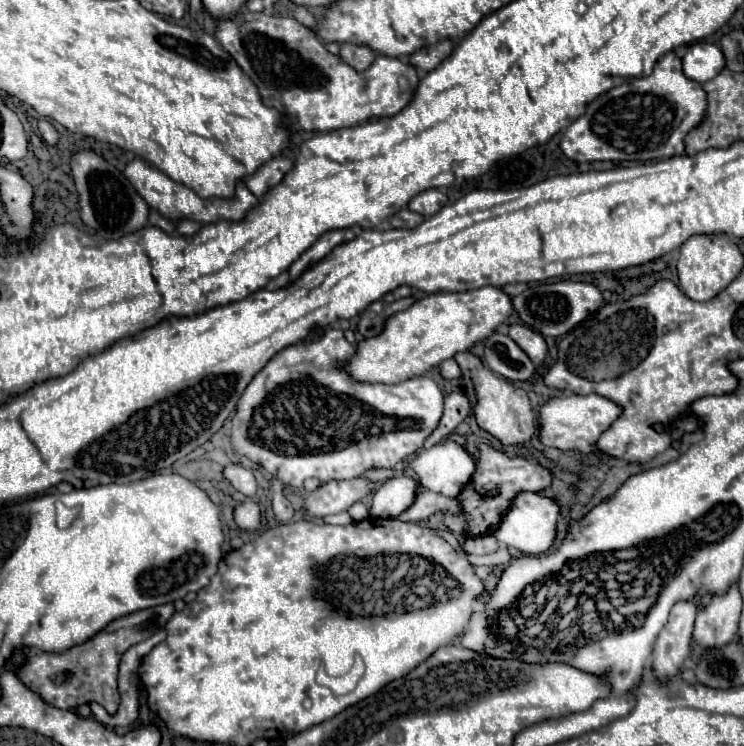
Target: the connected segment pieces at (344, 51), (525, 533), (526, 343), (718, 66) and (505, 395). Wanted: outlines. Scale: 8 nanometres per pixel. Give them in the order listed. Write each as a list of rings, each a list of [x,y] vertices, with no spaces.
[[[344,42],[344,44],[340,44],[340,58],[344,58],[344,62],[348,62],[352,68],[362,70],[374,62],[376,52],[368,46],[362,46],[362,44]]]
[[[524,492],[514,498],[508,514],[502,518],[500,526],[492,534],[498,538],[498,542],[506,546],[514,546],[528,556],[536,556],[552,546],[556,536],[556,520],[558,520],[558,504],[554,500],[542,498],[540,494]]]
[[[512,324],[510,326],[510,338],[532,358],[532,362],[538,366],[544,356],[546,356],[546,342],[540,332],[522,326],[522,324]]]
[[[696,42],[688,46],[688,52],[682,58],[684,74],[696,82],[712,80],[724,68],[724,54],[716,44]]]
[[[460,352],[454,356],[454,360],[458,362],[458,366],[462,370],[462,378],[460,378],[462,392],[468,396],[468,400],[474,408],[476,424],[482,430],[486,430],[488,434],[498,438],[502,444],[524,444],[528,438],[534,436],[534,432],[536,432],[536,410],[530,404],[526,390],[516,388],[510,382],[506,382],[504,378],[496,376],[472,352]]]

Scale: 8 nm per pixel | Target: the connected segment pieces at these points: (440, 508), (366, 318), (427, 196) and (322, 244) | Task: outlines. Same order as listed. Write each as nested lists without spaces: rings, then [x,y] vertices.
[[[418,484],[412,506],[406,508],[398,518],[404,520],[404,522],[408,522],[408,520],[410,522],[420,522],[420,520],[426,520],[434,512],[458,514],[460,512],[460,504],[458,504],[456,498],[448,498],[448,496],[436,494],[436,492],[428,490],[426,486]]]
[[[410,296],[410,298],[396,300],[396,302],[392,302],[392,304],[388,304],[388,302],[384,302],[384,300],[372,302],[372,306],[368,306],[368,308],[360,314],[360,320],[358,320],[358,326],[356,326],[360,338],[366,340],[366,338],[378,336],[378,334],[384,330],[386,320],[388,320],[392,314],[396,314],[396,312],[400,312],[400,310],[406,310],[406,308],[412,306],[412,304],[414,304],[414,298],[412,298],[412,296]]]
[[[432,188],[432,190],[420,192],[416,198],[412,198],[408,208],[422,214],[422,216],[432,216],[432,214],[436,214],[436,210],[440,210],[446,204],[446,200],[448,198],[446,198],[444,192]]]
[[[332,230],[322,234],[314,246],[310,246],[292,266],[290,266],[290,280],[296,278],[296,274],[300,274],[300,270],[304,270],[304,266],[312,266],[312,262],[316,262],[316,258],[324,258],[324,254],[328,254],[328,250],[332,250],[332,246],[338,246],[340,242],[348,242],[348,238],[354,238],[352,230]]]

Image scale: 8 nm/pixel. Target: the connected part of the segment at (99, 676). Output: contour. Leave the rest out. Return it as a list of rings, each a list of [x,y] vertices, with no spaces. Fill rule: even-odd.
[[[162,604],[148,610],[132,612],[124,618],[118,618],[110,622],[102,632],[98,632],[94,638],[86,640],[84,644],[78,644],[62,654],[36,654],[28,658],[28,662],[18,672],[18,678],[36,694],[40,694],[48,704],[70,710],[82,704],[98,702],[102,704],[110,714],[116,712],[120,696],[118,696],[118,662],[122,654],[142,642],[144,638],[150,638],[154,630],[164,628],[168,618],[174,614],[174,604]]]

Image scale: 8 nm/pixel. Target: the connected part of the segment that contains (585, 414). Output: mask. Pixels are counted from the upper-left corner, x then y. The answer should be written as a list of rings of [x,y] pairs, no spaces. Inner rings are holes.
[[[568,394],[568,396],[556,396],[546,400],[538,408],[538,440],[544,446],[554,446],[560,450],[572,450],[572,452],[592,452],[592,442],[600,438],[600,434],[620,416],[620,406],[614,402],[608,402],[608,398],[600,398],[598,394]]]

